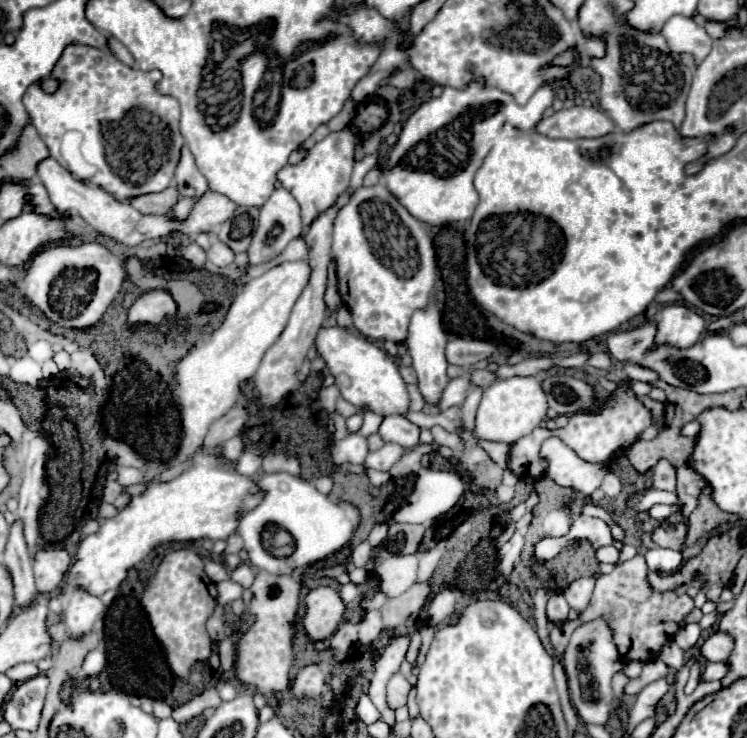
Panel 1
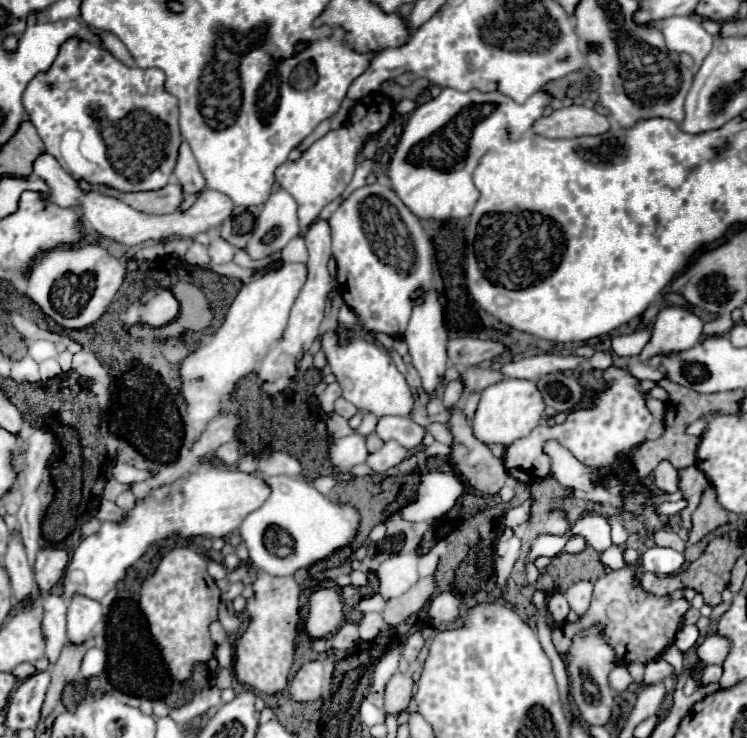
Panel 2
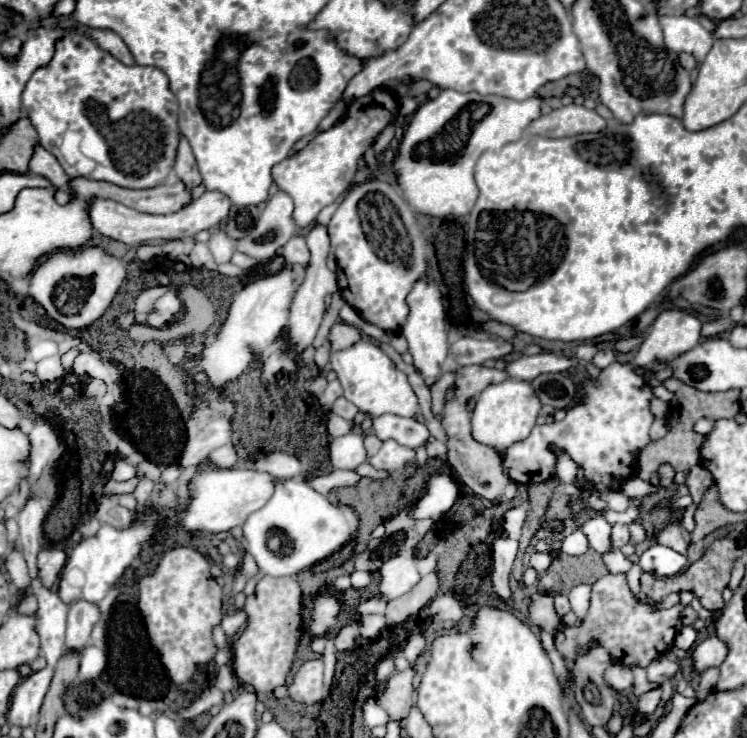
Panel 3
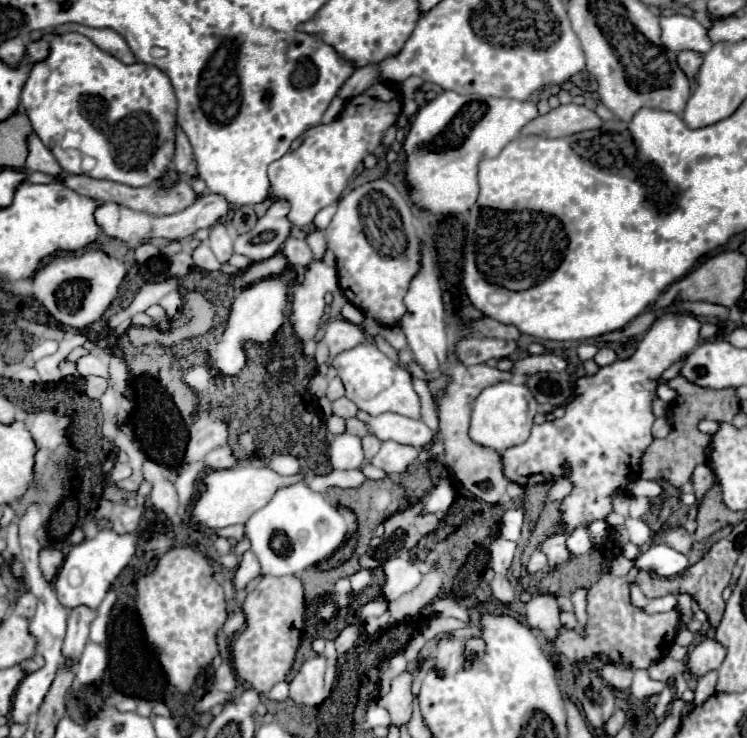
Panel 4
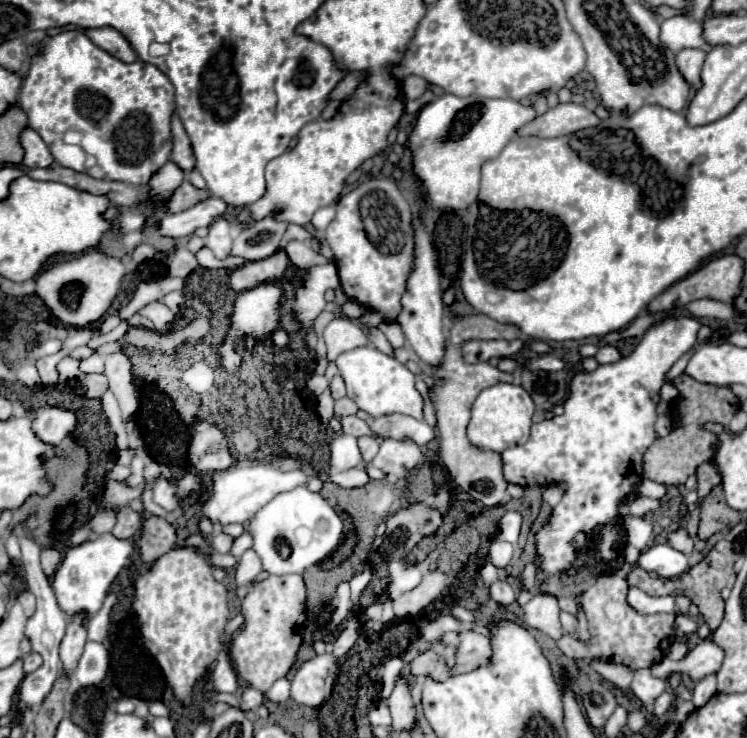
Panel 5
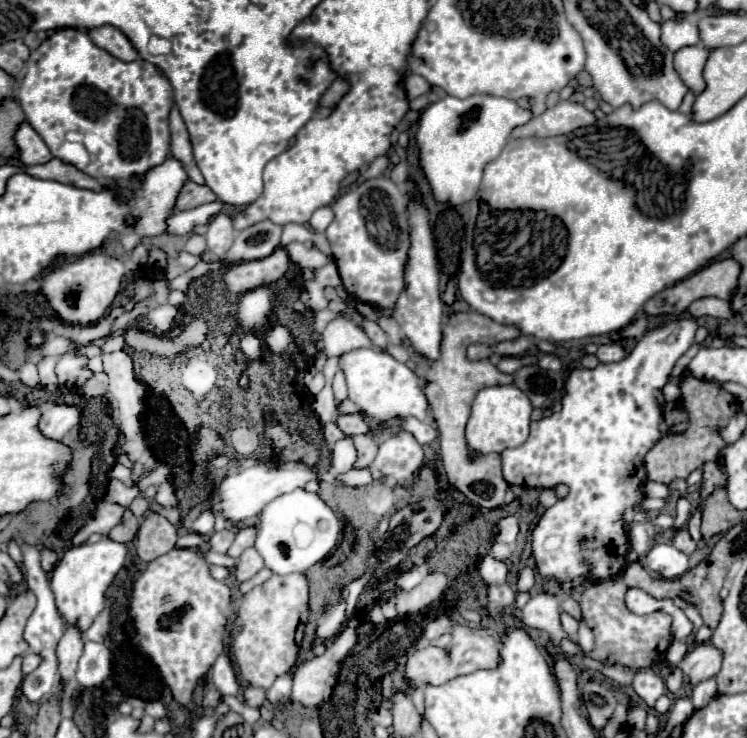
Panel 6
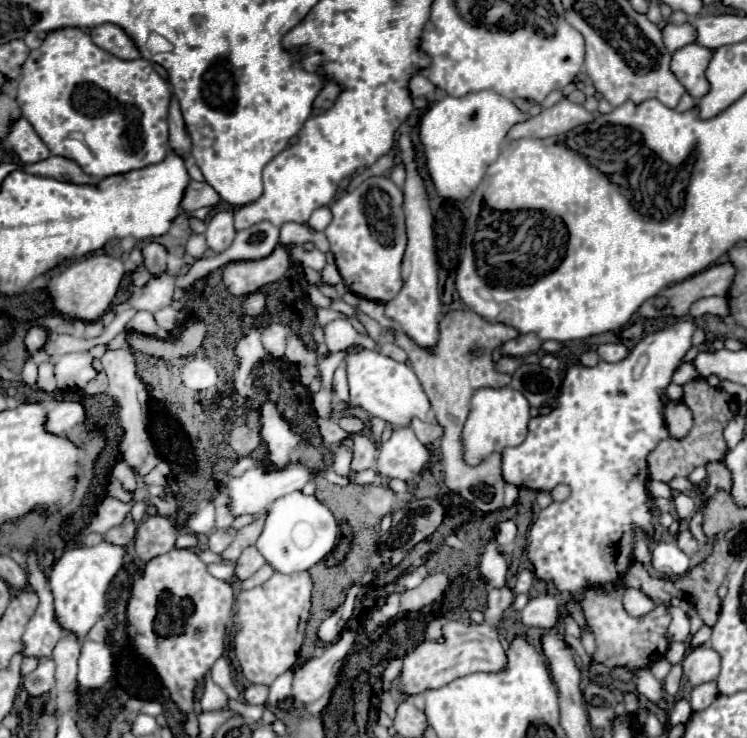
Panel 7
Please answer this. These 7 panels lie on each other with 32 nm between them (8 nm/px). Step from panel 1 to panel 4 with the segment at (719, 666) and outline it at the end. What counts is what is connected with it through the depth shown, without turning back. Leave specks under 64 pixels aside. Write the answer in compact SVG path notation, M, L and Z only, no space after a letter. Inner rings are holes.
M708 672L706 676L702 676L702 678L698 680L698 686L696 686L696 690L694 690L694 704L696 704L696 706L698 706L698 704L704 704L704 702L716 692L716 678L718 678L716 672Z

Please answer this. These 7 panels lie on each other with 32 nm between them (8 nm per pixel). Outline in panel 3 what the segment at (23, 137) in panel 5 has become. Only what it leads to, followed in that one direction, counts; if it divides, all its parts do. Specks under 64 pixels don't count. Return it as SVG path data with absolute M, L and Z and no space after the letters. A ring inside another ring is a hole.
M40 144L34 146L34 154L32 154L32 160L28 164L28 170L34 174L46 176L50 180L50 184L58 188L56 200L60 204L66 204L70 200L70 196L74 194L74 190L70 188L70 176L62 170L58 160L44 146L40 146Z

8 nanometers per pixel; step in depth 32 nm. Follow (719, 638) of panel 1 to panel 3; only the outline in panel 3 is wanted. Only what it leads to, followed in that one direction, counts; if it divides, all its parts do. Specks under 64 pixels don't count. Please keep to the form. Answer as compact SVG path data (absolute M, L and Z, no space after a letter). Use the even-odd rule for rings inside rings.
M716 636L706 638L704 642L700 642L694 650L692 650L692 662L694 662L694 670L696 672L704 672L708 668L716 668L724 662L728 654L728 648L722 640L718 640Z

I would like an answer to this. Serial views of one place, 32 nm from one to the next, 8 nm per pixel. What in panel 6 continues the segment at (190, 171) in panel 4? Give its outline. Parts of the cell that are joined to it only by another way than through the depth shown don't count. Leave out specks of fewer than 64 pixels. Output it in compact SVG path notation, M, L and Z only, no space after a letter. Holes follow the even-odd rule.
M176 104L170 110L170 148L172 148L172 156L180 160L182 164L188 164L192 160L192 146L190 146L188 130L184 126L184 120Z

